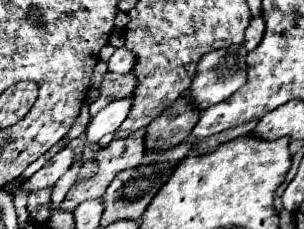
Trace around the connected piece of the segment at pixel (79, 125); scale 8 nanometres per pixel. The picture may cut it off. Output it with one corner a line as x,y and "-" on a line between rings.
84,101
84,103
82,103
82,107
80,107
80,115
76,117
76,121
74,121
72,129
66,133
66,137
64,137
64,139
66,139
66,141
72,141
72,139
80,137
80,135
84,133
84,129
86,129
88,121
90,121
90,115
88,115
88,101

